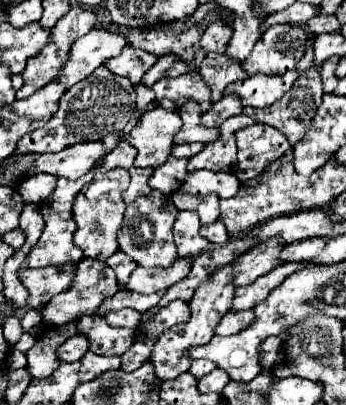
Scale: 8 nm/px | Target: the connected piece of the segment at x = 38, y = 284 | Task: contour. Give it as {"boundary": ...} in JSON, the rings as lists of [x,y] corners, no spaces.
{"boundary":[[[22,265],[20,269],[20,281],[28,289],[28,305],[26,309],[42,309],[54,295],[68,289],[72,281],[76,265],[64,265],[64,267],[42,267],[42,269],[28,269]]]}

